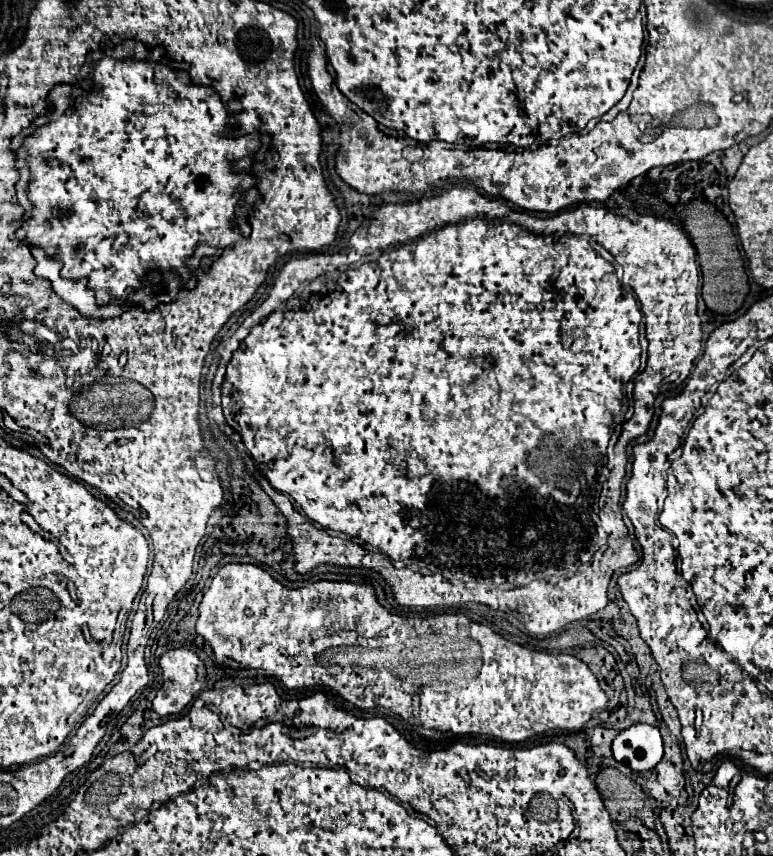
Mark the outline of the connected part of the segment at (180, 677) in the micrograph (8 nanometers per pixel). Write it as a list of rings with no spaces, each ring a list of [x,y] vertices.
[[[176,648],[160,658],[164,684],[152,708],[160,716],[180,714],[206,684],[206,666],[194,650]]]

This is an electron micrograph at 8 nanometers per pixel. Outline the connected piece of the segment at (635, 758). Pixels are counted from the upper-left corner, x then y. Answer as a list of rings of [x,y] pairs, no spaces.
[[[632,724],[614,738],[612,754],[636,772],[652,770],[664,756],[660,730],[650,724]]]

